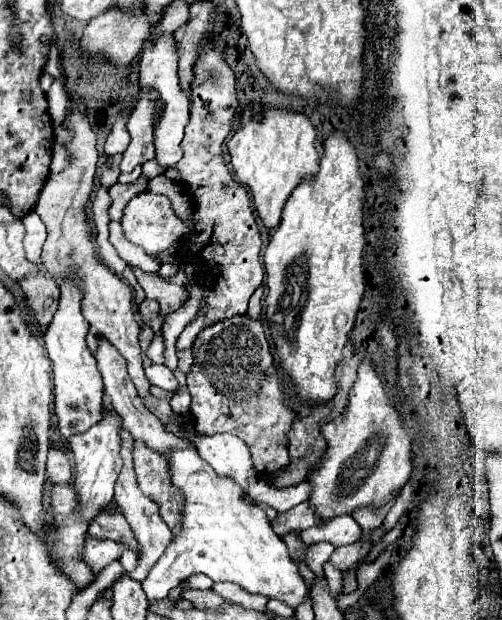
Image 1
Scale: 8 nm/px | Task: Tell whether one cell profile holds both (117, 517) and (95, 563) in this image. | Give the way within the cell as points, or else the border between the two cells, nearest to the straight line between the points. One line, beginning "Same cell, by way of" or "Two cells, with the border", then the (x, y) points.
Two cells, with the border (87, 533), (91, 534), (94, 538), (123, 541), (124, 544), (129, 545), (129, 549)

